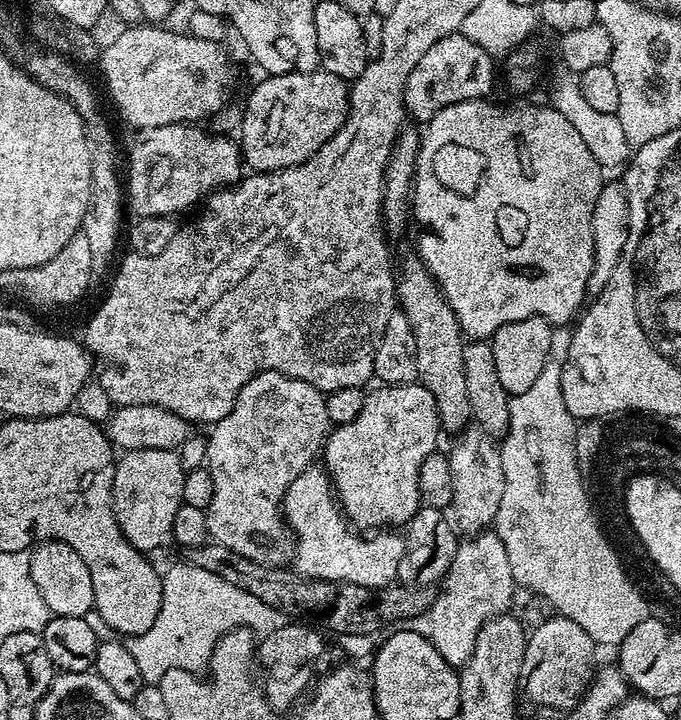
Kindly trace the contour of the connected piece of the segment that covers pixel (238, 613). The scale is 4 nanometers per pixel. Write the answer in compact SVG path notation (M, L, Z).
M177 562L172 568L172 581L169 579L164 585L164 598L154 626L139 638L128 638L123 643L126 650L134 654L145 685L156 686L173 669L199 673L199 668L211 661L217 644L229 632L264 628L265 633L270 633L278 631L285 623L286 617L266 606L266 602L258 602L254 594L230 586L230 582L218 578L218 574Z

